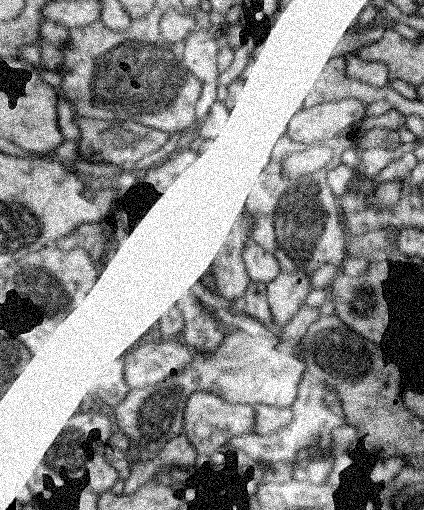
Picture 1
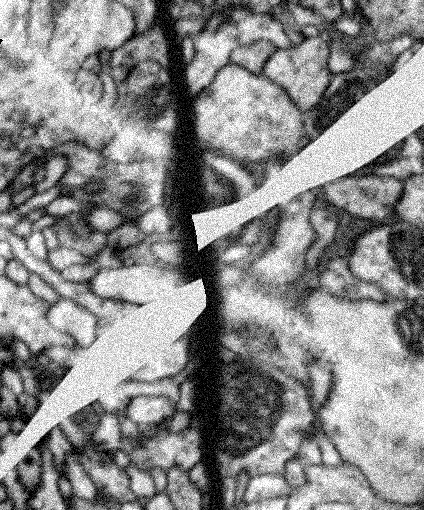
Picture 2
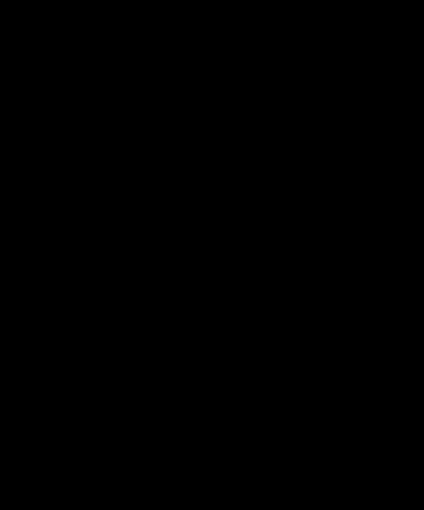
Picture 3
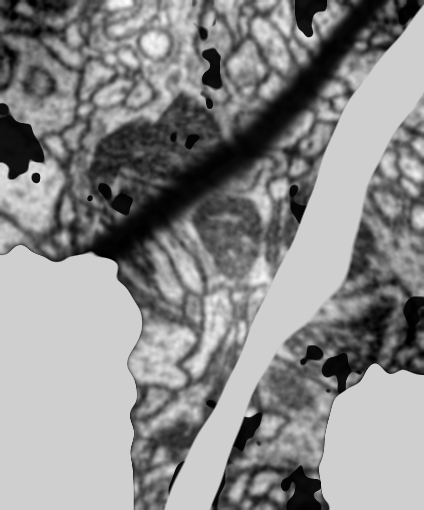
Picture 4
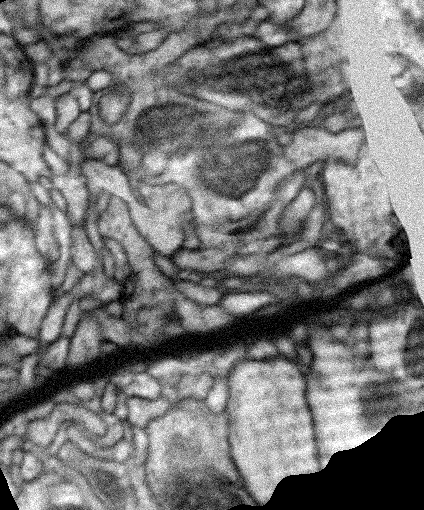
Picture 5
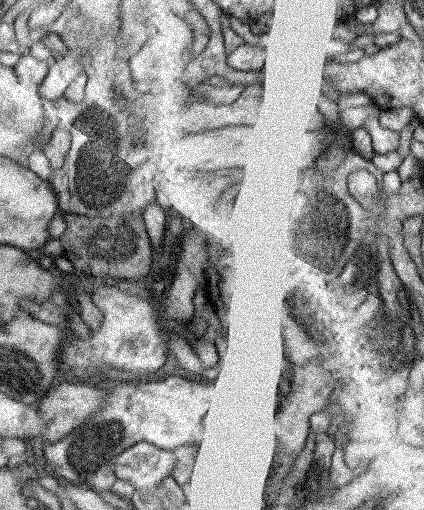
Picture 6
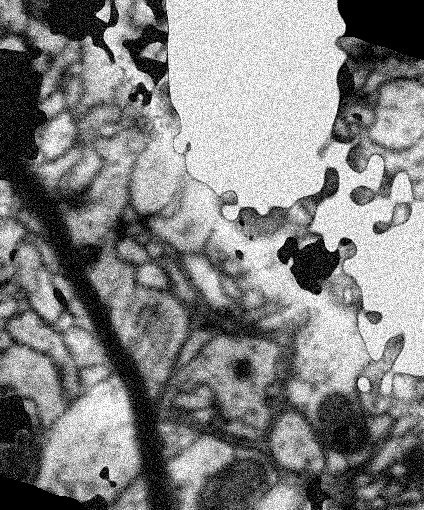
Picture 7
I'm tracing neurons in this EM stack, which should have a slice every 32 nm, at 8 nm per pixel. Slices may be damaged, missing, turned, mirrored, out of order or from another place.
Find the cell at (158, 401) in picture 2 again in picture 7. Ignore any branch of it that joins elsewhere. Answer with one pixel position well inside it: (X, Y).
(58, 134)

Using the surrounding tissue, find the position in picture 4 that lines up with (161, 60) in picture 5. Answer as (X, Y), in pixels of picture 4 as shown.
(416, 285)

